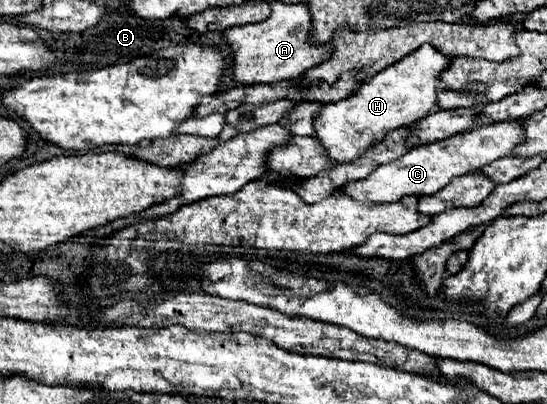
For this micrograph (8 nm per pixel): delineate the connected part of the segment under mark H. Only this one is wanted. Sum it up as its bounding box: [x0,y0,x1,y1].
[315,45,451,163]

